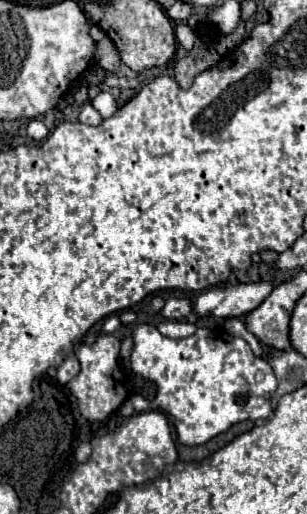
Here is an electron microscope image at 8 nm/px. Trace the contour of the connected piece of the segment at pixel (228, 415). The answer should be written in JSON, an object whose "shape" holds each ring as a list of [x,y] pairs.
{"shape":[[[156,326],[134,328],[132,372],[156,384],[158,392],[152,408],[166,412],[176,426],[178,440],[186,446],[206,444],[242,420],[268,418],[272,414],[272,394],[278,386],[270,364],[254,356],[252,348],[236,336],[198,328],[188,338],[162,336]]]}

